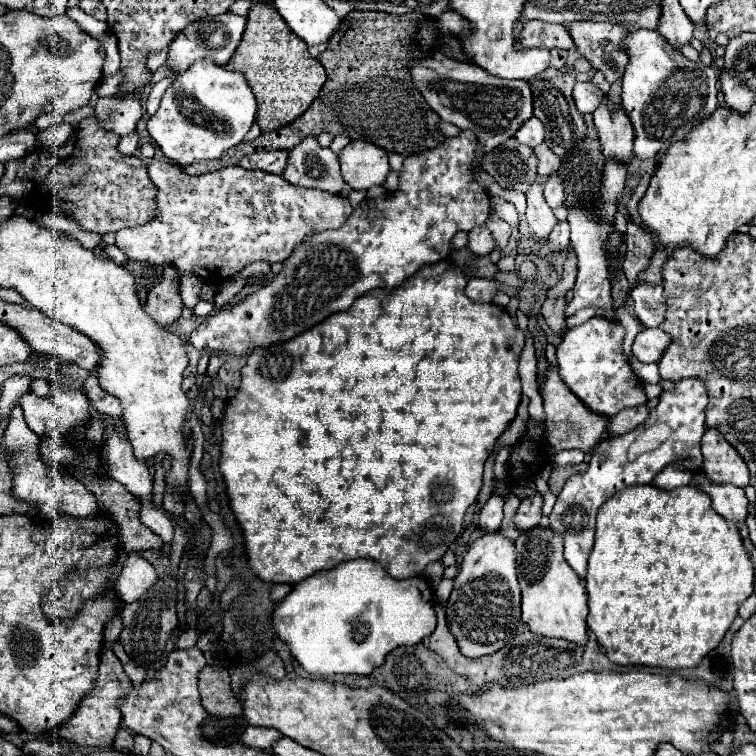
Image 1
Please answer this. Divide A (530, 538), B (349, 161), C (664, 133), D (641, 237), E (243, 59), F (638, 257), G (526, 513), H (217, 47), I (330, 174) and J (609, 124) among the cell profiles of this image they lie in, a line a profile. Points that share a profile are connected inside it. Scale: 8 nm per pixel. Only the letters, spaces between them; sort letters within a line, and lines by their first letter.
A
B
C
D F
E
G
H
I
J

